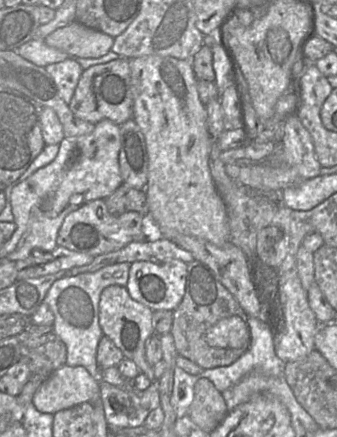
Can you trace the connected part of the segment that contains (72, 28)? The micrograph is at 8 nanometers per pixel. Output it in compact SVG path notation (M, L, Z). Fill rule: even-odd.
M73 21L48 34L44 42L67 53L70 58L99 58L111 50L114 38Z

